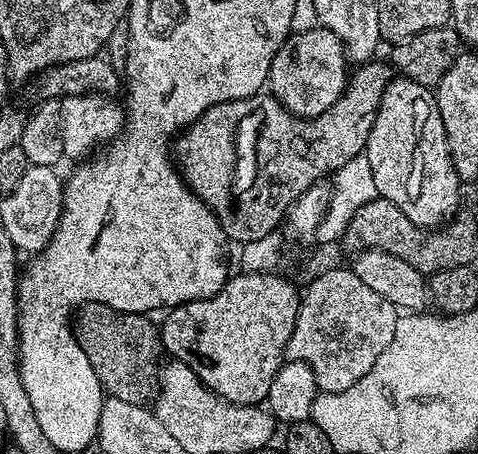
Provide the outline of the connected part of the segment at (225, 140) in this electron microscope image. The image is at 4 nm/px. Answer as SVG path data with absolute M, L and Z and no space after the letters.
M380 58L359 65L349 75L348 84L338 102L334 102L330 110L313 120L295 116L271 94L257 94L210 106L197 120L183 129L174 141L174 160L178 171L184 177L184 183L216 215L229 241L237 240L237 245L243 246L271 236L279 224L281 227L285 223L293 202L302 198L310 186L331 177L339 168L346 166L350 158L365 151L382 96L393 79L394 69L391 63L384 61L383 64Z

